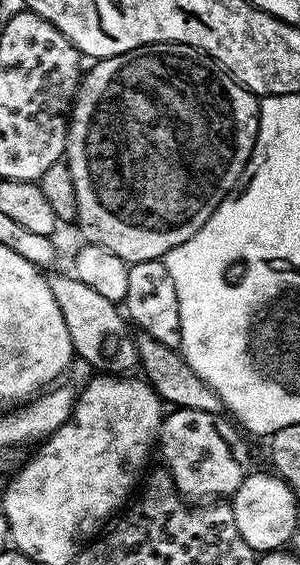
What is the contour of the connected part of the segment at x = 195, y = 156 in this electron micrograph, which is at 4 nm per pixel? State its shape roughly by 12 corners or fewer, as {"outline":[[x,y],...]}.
{"outline":[[212,56],[94,61],[65,163],[128,266],[244,179],[260,97]]}

